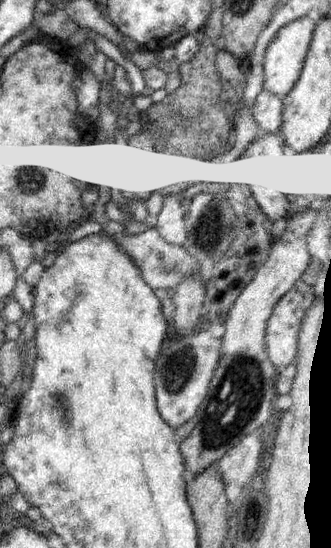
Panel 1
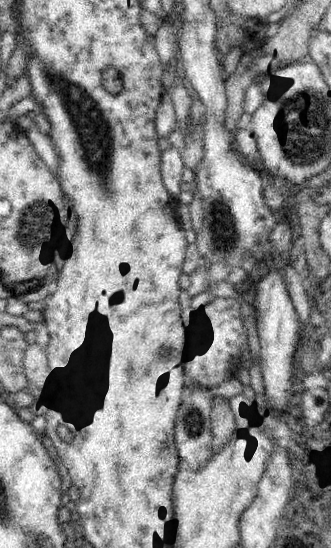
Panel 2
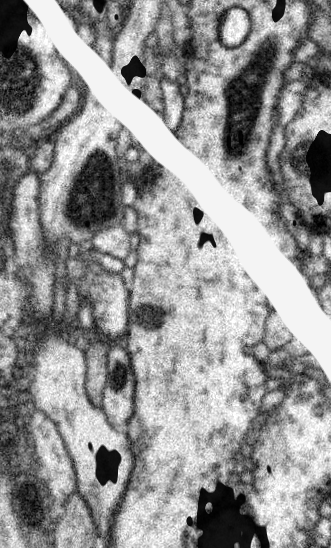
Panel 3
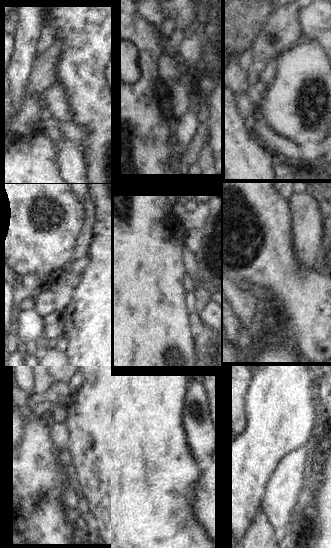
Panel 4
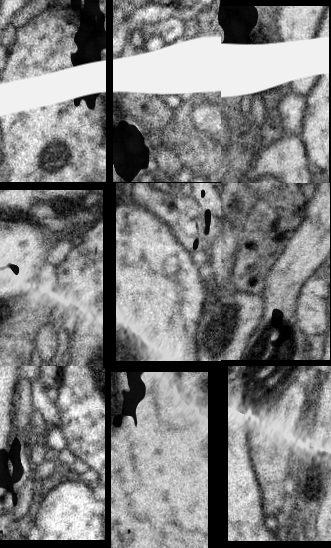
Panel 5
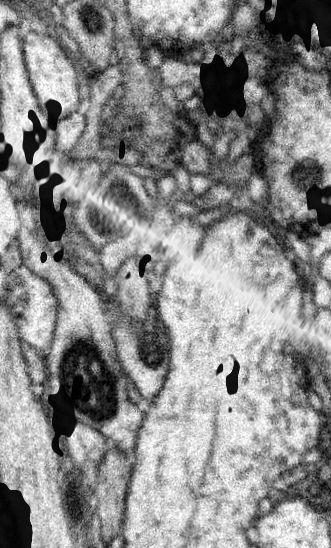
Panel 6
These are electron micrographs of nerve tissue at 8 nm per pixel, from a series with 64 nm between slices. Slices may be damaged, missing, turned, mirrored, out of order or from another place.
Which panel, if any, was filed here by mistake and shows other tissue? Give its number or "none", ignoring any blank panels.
none

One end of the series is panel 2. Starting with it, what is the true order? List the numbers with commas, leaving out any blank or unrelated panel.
2, 3, 4, 6, 1, 5

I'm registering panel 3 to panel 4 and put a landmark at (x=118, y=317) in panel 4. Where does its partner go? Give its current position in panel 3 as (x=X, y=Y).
(x=215, y=281)

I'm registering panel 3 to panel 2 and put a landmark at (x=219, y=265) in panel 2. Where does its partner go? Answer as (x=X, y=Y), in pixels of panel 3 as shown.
(x=98, y=224)

